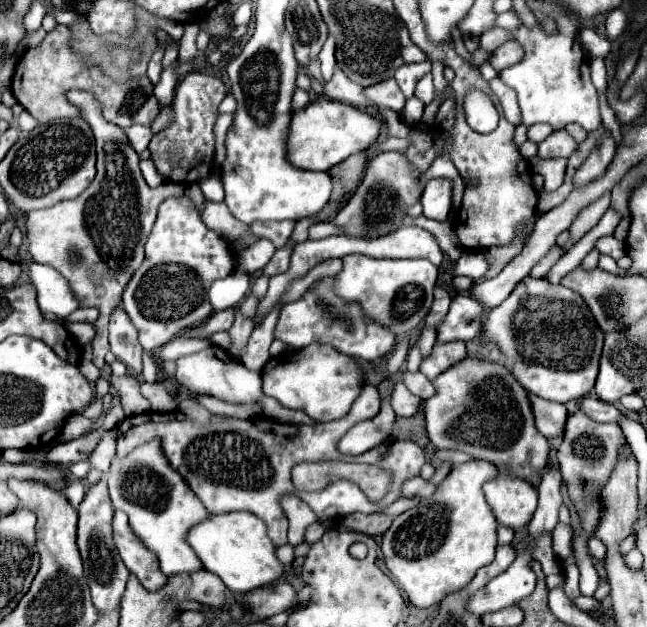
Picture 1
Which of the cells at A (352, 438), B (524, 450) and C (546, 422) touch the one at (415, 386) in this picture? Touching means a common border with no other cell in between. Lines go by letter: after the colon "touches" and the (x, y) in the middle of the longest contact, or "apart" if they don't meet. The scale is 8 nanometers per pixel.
A: apart
B: touches (434, 393)
C: apart

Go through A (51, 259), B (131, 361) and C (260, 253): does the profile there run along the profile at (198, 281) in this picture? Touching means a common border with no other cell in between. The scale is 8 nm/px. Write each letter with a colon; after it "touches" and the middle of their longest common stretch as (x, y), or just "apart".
A: touches (146, 241)
B: touches (134, 326)
C: touches (235, 261)

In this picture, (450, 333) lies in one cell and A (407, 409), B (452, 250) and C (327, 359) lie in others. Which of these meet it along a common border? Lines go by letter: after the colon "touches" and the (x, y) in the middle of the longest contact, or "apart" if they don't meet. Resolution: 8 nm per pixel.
A: apart
B: apart
C: apart

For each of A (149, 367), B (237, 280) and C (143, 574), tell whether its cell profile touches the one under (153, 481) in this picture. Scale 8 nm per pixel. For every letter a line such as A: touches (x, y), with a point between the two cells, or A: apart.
A: apart
B: apart
C: touches (142, 541)

